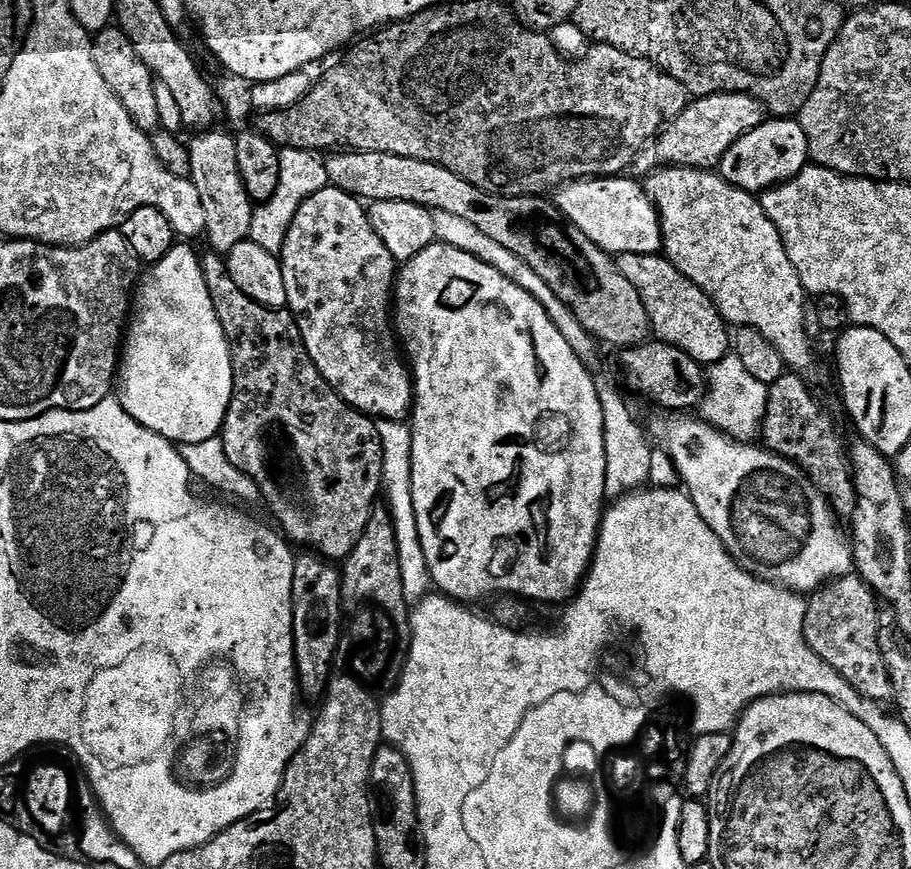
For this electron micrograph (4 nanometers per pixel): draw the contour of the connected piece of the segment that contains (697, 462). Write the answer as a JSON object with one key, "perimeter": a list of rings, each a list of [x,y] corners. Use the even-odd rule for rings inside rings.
{"perimeter":[[[676,418],[664,432],[664,444],[672,465],[676,468],[679,483],[694,502],[698,514],[718,534],[733,558],[752,570],[759,570],[761,580],[789,588],[791,592],[811,594],[825,582],[847,576],[853,571],[852,540],[849,533],[840,529],[837,513],[796,461],[788,460],[777,452],[769,452],[752,442],[731,440],[703,419]]]}

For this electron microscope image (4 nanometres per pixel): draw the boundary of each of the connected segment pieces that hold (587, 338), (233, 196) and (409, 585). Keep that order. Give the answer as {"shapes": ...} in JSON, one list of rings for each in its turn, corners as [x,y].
{"shapes":[[[[436,212],[434,215],[434,228],[436,230],[436,240],[442,244],[449,244],[466,254],[474,254],[486,266],[494,266],[498,274],[510,278],[514,286],[522,286],[526,294],[530,294],[550,314],[554,326],[558,326],[558,334],[566,338],[566,343],[570,350],[578,354],[578,358],[586,366],[586,370],[592,375],[594,388],[598,393],[598,400],[602,405],[603,418],[603,444],[606,446],[607,462],[607,482],[610,486],[622,488],[621,491],[637,491],[649,483],[650,467],[653,465],[653,447],[649,446],[643,428],[634,418],[623,394],[615,385],[615,378],[604,370],[604,364],[600,361],[600,348],[595,336],[588,332],[586,326],[577,318],[572,308],[542,278],[538,278],[536,271],[530,266],[530,262],[522,262],[514,250],[506,246],[501,246],[495,238],[490,238],[483,230],[478,230],[466,218],[458,218],[458,214],[448,214],[446,212]]],[[[204,130],[190,140],[188,153],[190,154],[190,177],[192,185],[202,197],[202,207],[206,210],[206,240],[209,240],[211,251],[227,254],[231,248],[249,239],[251,234],[251,218],[254,201],[246,194],[246,186],[242,182],[242,174],[238,174],[238,154],[236,153],[236,137],[230,131]]],[[[376,420],[379,440],[383,448],[382,481],[385,495],[388,494],[388,509],[392,515],[395,526],[395,536],[398,542],[399,566],[402,568],[403,592],[409,599],[420,600],[426,596],[433,587],[432,575],[426,562],[425,551],[422,550],[421,538],[418,534],[417,515],[414,514],[413,488],[412,488],[412,456],[413,436],[411,427],[399,420]]]]}

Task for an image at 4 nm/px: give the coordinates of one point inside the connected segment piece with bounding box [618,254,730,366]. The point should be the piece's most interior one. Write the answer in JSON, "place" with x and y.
{"place":[682,315]}

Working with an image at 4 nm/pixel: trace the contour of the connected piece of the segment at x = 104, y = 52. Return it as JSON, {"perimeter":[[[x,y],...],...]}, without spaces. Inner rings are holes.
{"perimeter":[[[109,26],[92,36],[92,53],[94,62],[98,62],[98,71],[102,74],[102,78],[106,78],[118,102],[126,106],[126,114],[130,114],[134,126],[149,134],[157,131],[160,128],[158,101],[154,95],[157,79],[146,66],[146,62],[138,58],[138,50],[134,50],[130,38],[126,38],[126,34],[122,34],[120,28]]]}

